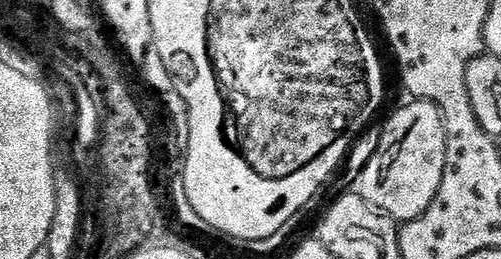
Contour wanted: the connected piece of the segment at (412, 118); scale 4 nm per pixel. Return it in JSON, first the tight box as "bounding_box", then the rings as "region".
{"bounding_box":[357,99,446,222],"region":[[[411,99],[410,104],[398,108],[386,120],[378,149],[370,156],[370,161],[358,176],[357,195],[372,208],[390,217],[395,222],[405,222],[420,218],[440,182],[444,178],[446,161],[446,127],[438,105],[427,100]]]}

